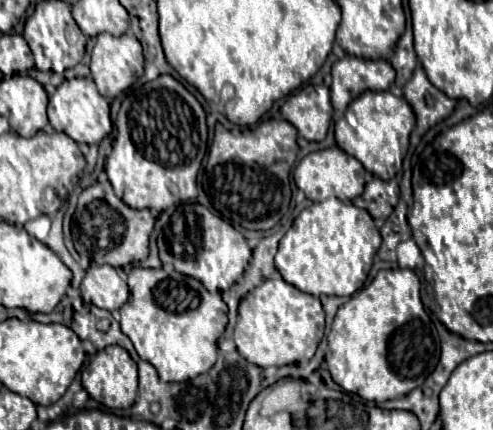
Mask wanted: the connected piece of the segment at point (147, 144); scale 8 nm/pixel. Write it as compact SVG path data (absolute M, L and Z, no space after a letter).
M165 74L153 82L131 86L115 124L119 134L105 162L105 172L115 194L127 206L149 208L157 218L175 202L197 196L197 172L207 152L205 112L179 80Z

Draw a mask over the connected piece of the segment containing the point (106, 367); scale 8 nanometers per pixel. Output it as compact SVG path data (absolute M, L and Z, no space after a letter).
M107 346L99 350L83 370L81 378L89 396L107 408L131 408L137 398L137 364L121 346Z

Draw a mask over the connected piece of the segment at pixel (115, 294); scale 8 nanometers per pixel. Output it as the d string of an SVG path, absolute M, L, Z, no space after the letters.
M91 266L81 282L81 296L85 302L103 310L117 310L129 298L127 282L117 274L113 266Z

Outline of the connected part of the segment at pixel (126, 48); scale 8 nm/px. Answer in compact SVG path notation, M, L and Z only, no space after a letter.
M127 32L119 38L113 38L111 34L99 34L97 44L91 52L90 72L97 84L97 90L105 98L115 98L123 90L127 90L131 84L137 82L137 78L143 74L143 52L139 46L139 40Z

